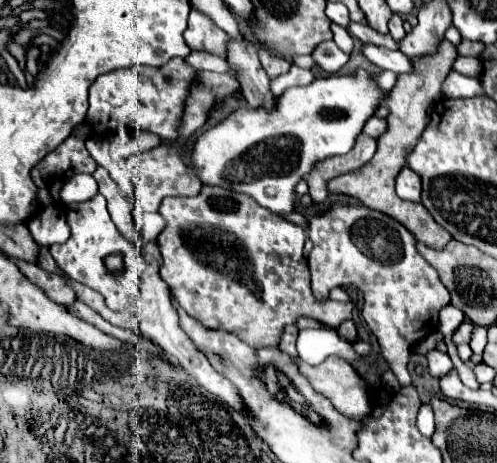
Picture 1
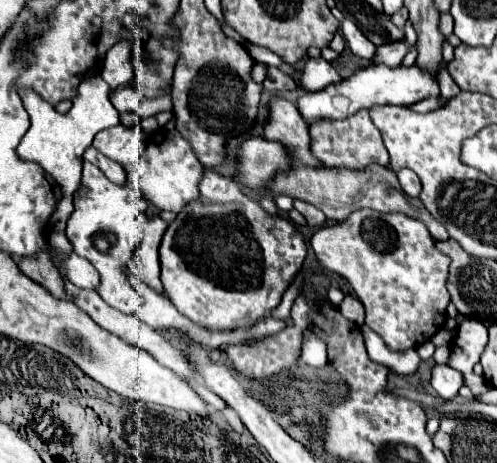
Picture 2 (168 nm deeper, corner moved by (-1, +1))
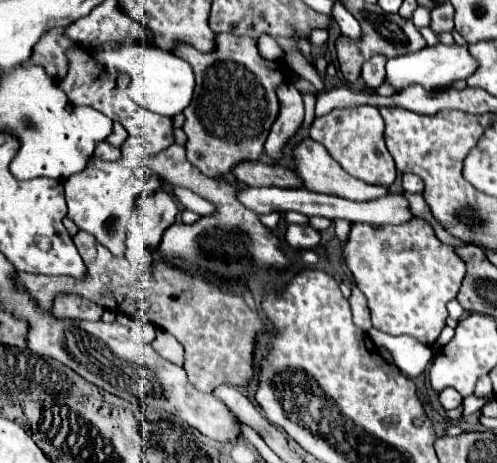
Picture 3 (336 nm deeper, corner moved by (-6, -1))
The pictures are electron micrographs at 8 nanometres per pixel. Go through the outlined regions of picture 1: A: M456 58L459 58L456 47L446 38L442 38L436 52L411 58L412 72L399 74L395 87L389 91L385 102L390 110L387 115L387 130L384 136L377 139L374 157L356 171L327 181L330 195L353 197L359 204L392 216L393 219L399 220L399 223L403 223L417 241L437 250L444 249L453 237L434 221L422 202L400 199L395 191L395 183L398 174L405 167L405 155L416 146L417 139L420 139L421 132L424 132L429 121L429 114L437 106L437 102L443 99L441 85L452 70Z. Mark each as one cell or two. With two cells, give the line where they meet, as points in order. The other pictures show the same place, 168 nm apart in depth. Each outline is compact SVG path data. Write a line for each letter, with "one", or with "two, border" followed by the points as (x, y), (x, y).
A: one

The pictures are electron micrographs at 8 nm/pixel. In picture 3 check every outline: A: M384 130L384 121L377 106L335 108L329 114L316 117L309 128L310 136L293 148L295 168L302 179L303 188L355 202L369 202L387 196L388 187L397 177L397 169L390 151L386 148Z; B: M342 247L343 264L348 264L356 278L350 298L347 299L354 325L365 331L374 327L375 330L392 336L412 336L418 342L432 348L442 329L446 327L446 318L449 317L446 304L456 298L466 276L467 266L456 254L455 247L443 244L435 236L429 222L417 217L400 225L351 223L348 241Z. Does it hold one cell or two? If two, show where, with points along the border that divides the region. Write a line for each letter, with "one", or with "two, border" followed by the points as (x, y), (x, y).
A: two, border (309, 137), (319, 143), (333, 159), (355, 177), (387, 187)
B: two, border (353, 285), (365, 295), (372, 326)

